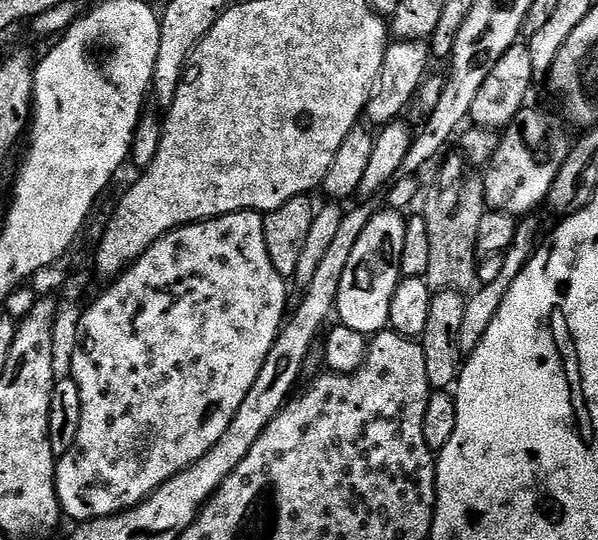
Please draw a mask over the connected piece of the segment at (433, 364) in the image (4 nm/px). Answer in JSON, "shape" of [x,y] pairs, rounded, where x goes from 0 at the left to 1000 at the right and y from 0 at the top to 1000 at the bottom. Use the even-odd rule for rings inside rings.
{"shape":[[[734,535],[722,550],[716,570],[716,589],[706,628],[709,628],[709,654],[706,665],[714,678],[716,706],[719,706],[724,728],[716,737],[712,769],[707,774],[707,802],[712,806],[716,828],[734,837],[759,804],[761,776],[764,772],[761,735],[754,728],[736,726],[761,709],[766,696],[766,670],[758,648],[759,617],[773,604],[773,589],[778,585],[778,550],[766,544],[764,535]]]}

